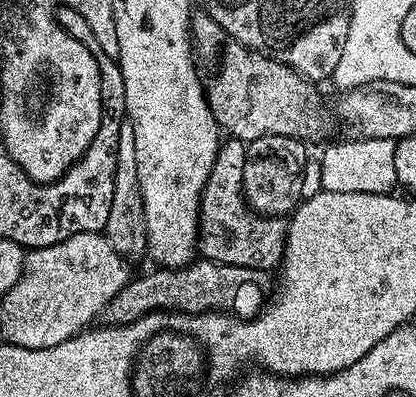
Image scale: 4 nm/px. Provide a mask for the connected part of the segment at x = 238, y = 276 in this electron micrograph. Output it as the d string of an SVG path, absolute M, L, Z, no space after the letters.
M202 259L192 260L191 264L184 265L182 269L164 269L162 267L152 268L152 273L147 273L144 277L132 276L125 287L111 301L106 310L105 317L108 317L112 326L128 325L137 319L141 319L150 313L160 311L174 311L177 313L209 313L212 311L231 311L239 301L238 316L243 319L250 319L260 312L264 304L263 297L263 277L264 274L258 269L246 269L240 265L218 265L215 261L205 261Z

